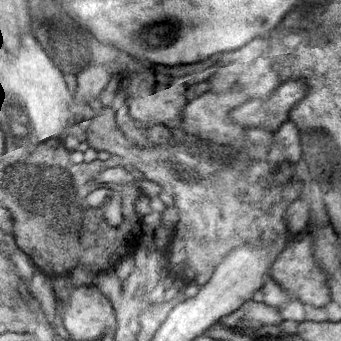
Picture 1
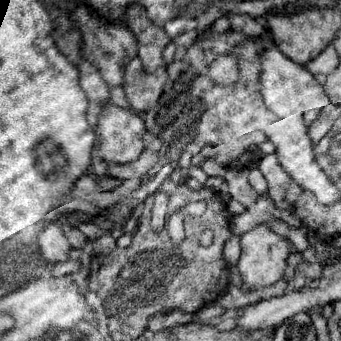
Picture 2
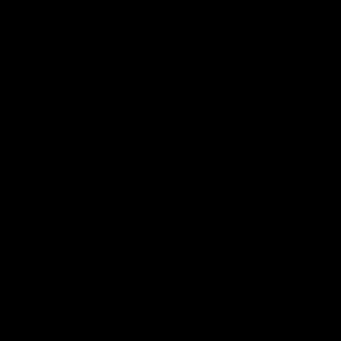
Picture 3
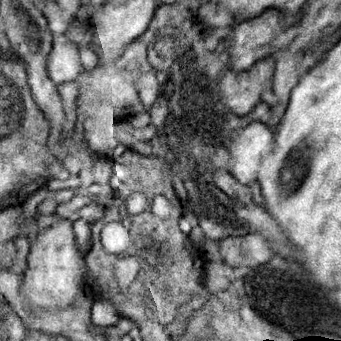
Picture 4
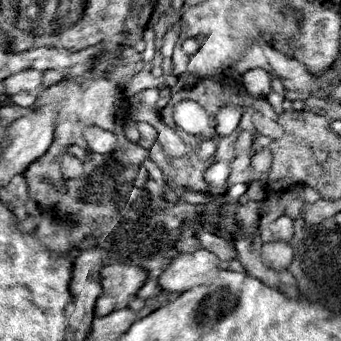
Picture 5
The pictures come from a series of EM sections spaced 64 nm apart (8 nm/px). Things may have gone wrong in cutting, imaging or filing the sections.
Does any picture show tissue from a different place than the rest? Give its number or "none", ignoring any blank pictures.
none

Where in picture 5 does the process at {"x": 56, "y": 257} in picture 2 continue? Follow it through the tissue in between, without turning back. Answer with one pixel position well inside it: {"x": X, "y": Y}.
{"x": 277, "y": 256}

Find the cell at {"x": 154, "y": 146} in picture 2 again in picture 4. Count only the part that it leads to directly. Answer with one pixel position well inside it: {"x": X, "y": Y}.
{"x": 222, "y": 159}

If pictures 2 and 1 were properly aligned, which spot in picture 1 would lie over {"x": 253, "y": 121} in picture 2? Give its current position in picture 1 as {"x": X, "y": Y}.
{"x": 211, "y": 243}

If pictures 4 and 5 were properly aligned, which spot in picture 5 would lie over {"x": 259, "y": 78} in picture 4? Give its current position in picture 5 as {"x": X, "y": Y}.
{"x": 112, "y": 298}

